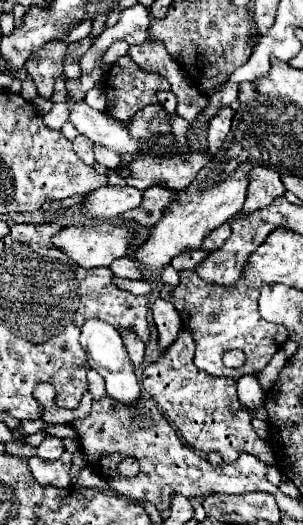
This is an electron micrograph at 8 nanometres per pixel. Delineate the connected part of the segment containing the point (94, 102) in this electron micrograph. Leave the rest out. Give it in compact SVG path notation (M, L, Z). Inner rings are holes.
M92 88L92 90L86 94L84 102L88 102L90 108L96 108L96 110L100 110L100 112L106 110L106 94L104 94L100 88Z

